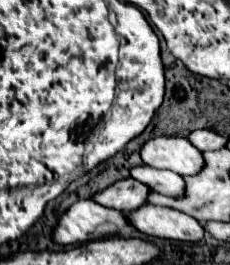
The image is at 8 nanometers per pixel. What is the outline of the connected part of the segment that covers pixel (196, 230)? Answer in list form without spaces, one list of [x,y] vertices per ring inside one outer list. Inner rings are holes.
[[[144,204],[136,212],[130,212],[128,220],[134,228],[166,240],[200,242],[206,238],[206,230],[202,230],[202,224],[196,218],[168,206]]]

